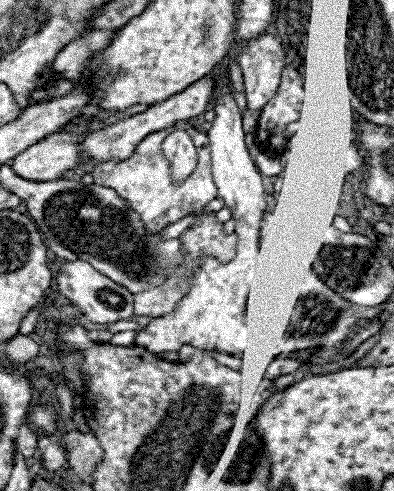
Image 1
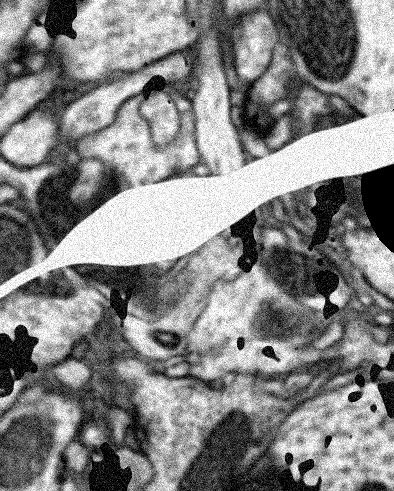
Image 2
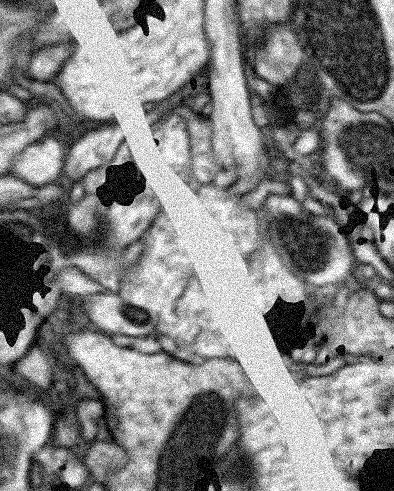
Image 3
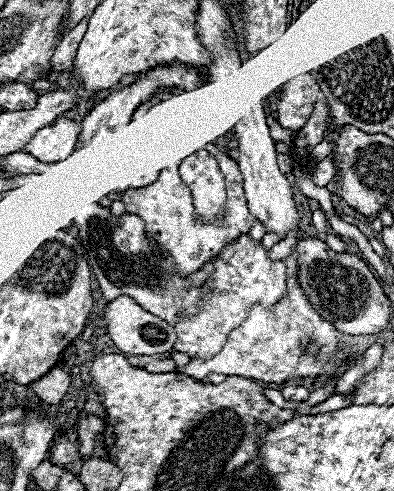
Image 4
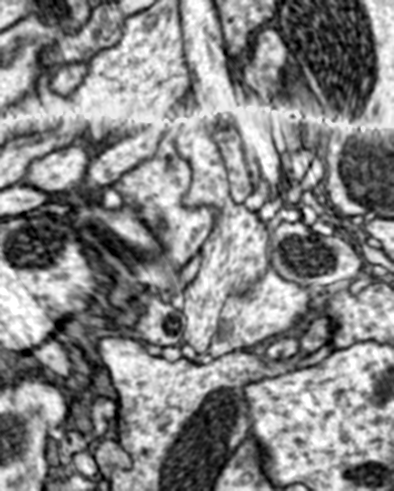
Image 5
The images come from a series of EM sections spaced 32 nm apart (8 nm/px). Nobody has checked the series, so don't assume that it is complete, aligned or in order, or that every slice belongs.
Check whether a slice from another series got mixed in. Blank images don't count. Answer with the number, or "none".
none

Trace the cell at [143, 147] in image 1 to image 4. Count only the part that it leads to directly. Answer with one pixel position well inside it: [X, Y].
[167, 211]

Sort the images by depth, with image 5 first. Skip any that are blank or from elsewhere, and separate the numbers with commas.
5, 3, 4, 2, 1

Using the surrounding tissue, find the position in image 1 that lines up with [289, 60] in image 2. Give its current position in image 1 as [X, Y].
[298, 86]

